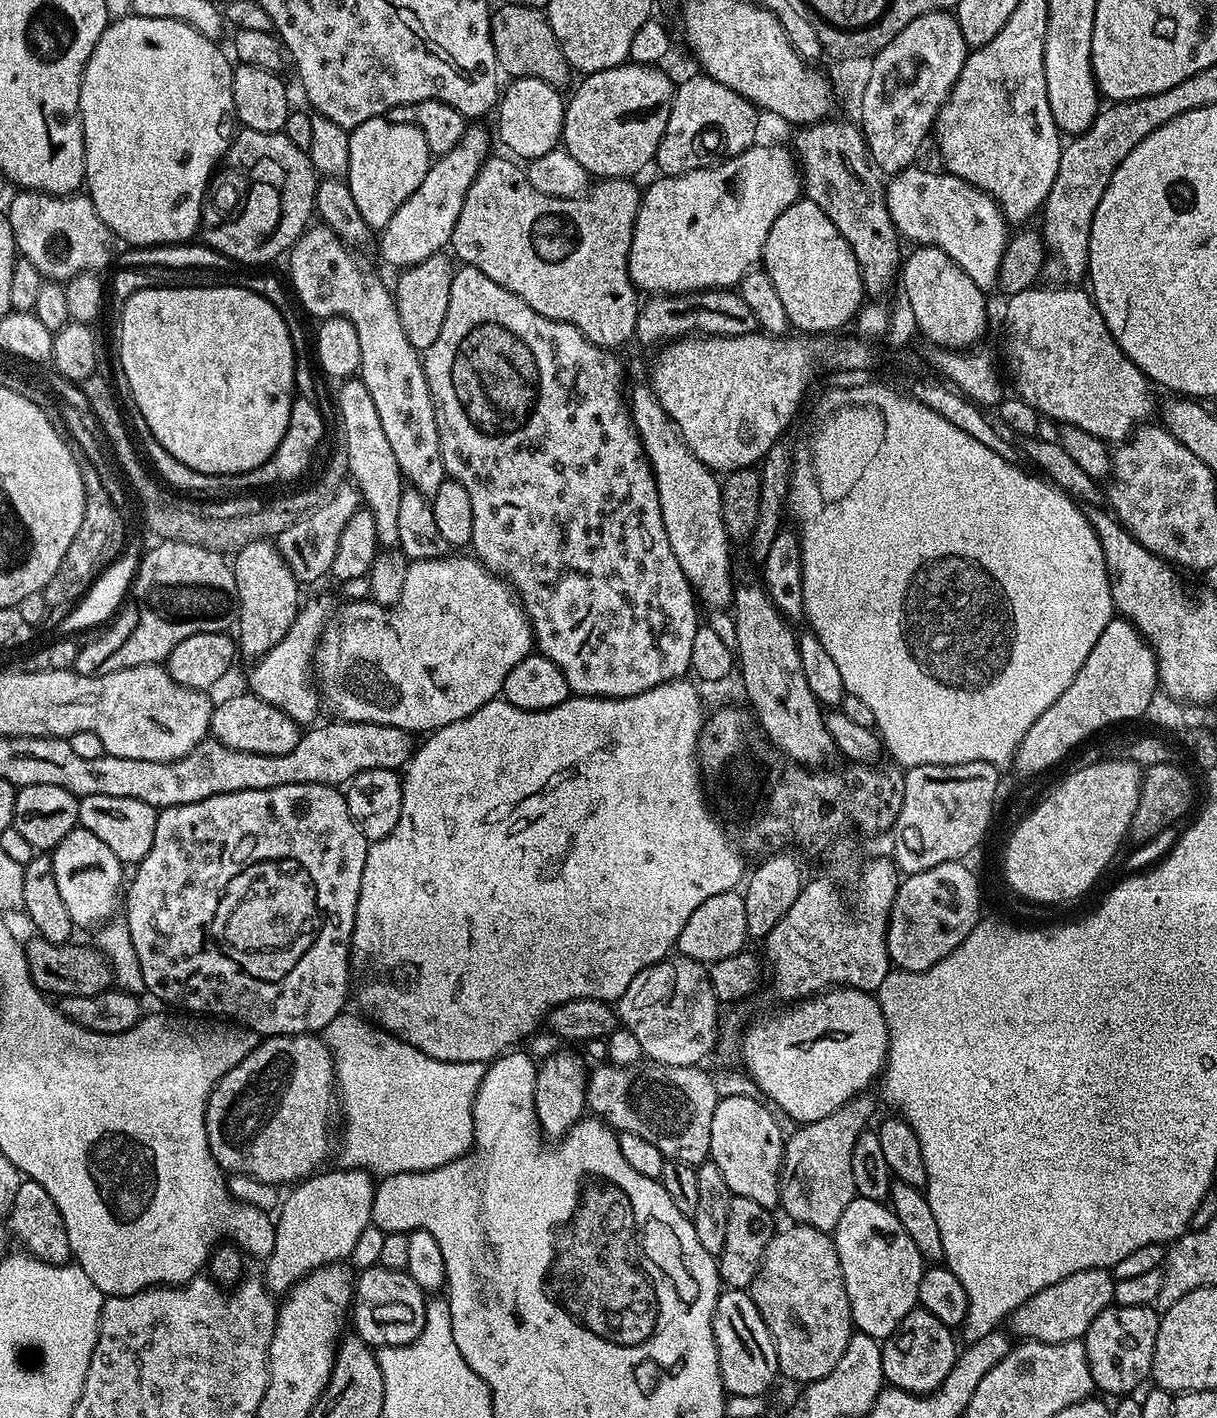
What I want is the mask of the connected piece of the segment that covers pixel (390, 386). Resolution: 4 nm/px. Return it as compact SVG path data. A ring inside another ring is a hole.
M322 222L309 225L303 235L296 240L288 254L290 258L290 278L294 290L305 310L316 316L315 319L345 317L358 331L360 352L360 379L368 389L378 411L386 439L392 447L392 453L398 461L403 479L426 497L438 492L447 477L442 462L441 444L438 438L436 411L429 384L426 382L423 359L419 351L410 345L402 322L398 318L396 299L388 289L374 276L367 274L355 252L341 239L332 228Z

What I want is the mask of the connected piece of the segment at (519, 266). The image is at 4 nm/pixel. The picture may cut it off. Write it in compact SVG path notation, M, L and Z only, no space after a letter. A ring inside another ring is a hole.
M489 155L470 190L466 190L466 202L462 202L458 222L454 222L451 255L457 261L460 259L461 265L476 268L486 274L490 282L498 282L498 286L522 298L530 310L538 310L538 314L551 320L573 324L600 348L620 350L627 340L635 337L636 319L642 307L641 301L636 301L638 289L628 273L630 242L640 209L641 189L636 189L628 178L604 178L573 200L554 198L542 194L542 190L534 190L527 171L515 159L504 156Z

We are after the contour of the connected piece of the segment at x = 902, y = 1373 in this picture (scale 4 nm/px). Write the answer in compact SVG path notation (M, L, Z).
M919 1306L912 1308L910 1314L906 1314L906 1318L902 1318L888 1339L883 1341L880 1349L885 1381L891 1387L912 1392L915 1396L927 1396L942 1386L958 1355L958 1340L956 1344L952 1335L953 1329L938 1322L934 1314Z

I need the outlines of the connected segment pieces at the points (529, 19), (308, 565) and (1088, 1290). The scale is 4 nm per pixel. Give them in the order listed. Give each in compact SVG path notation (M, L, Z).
M518 2L504 4L500 9L497 7L492 14L492 41L496 63L501 73L508 75L509 72L509 77L512 78L542 78L542 82L561 90L569 87L568 79L574 76L574 70L569 66L566 54L562 54L562 46L558 46L558 38L554 38L554 30L550 30L550 22L541 9L522 6Z
M341 486L324 505L315 508L305 520L294 522L294 526L282 530L282 534L275 537L276 549L280 551L281 558L286 562L286 566L290 566L294 578L300 581L301 585L308 586L331 573L334 553L338 551L338 538L342 538L346 522L354 518L361 506L359 491L352 486Z
M1109 1269L1078 1270L1078 1274L1062 1278L1062 1282L1054 1282L1054 1286L1046 1286L1046 1290L1038 1290L1034 1298L1022 1302L1022 1306L1018 1306L1018 1310L1014 1310L1010 1317L1011 1335L1043 1344L1079 1340L1086 1334L1086 1330L1090 1330L1090 1322L1094 1322L1102 1310L1113 1307L1115 1285L1116 1280Z

